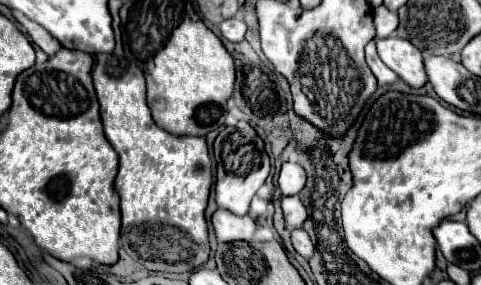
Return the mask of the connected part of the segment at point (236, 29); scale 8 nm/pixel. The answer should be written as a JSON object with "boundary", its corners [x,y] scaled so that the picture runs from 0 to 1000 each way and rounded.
{"boundary":[[[484,60],[484,67],[464,74],[464,81],[455,88],[455,102],[459,102],[459,123],[464,123],[468,137],[484,144],[484,151],[505,144],[505,137],[509,137],[509,116],[514,116],[514,88],[509,88],[509,74],[497,67],[497,60]]]}

